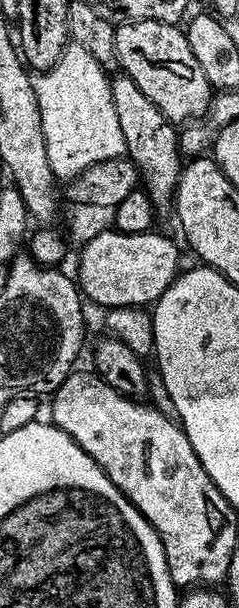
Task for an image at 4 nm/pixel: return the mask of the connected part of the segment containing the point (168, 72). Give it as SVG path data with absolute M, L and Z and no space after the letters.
M132 20L124 24L117 25L114 33L116 34L116 46L114 53L118 59L118 68L125 75L132 78L132 82L136 82L136 86L140 86L140 90L144 90L144 94L156 106L156 110L160 110L160 114L164 114L164 118L168 118L171 124L175 126L185 125L187 122L193 122L206 115L210 109L210 101L212 99L212 89L208 82L208 77L205 76L203 68L200 67L200 62L196 62L196 58L192 55L192 46L188 46L188 38L185 31L178 24L165 24L159 20Z

